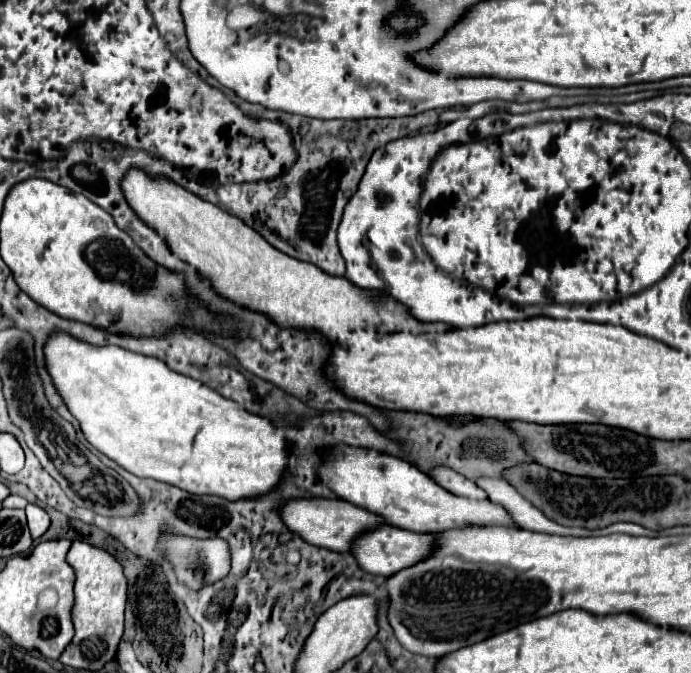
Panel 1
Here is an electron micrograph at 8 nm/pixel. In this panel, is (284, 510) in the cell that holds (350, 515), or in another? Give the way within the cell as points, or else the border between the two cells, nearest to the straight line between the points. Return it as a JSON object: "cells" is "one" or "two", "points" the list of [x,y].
{"cells":"one","points":[[317,503]]}

